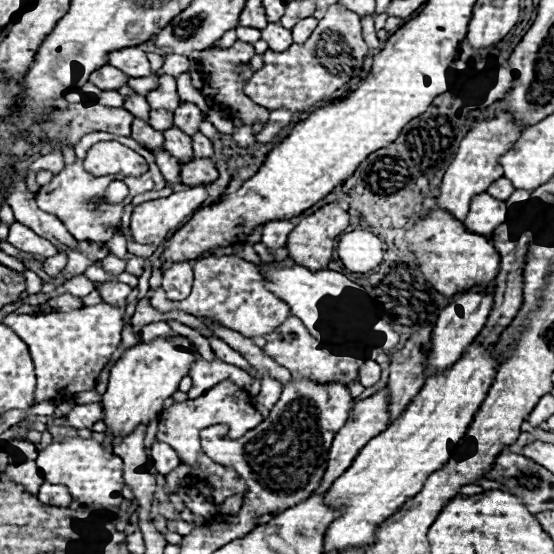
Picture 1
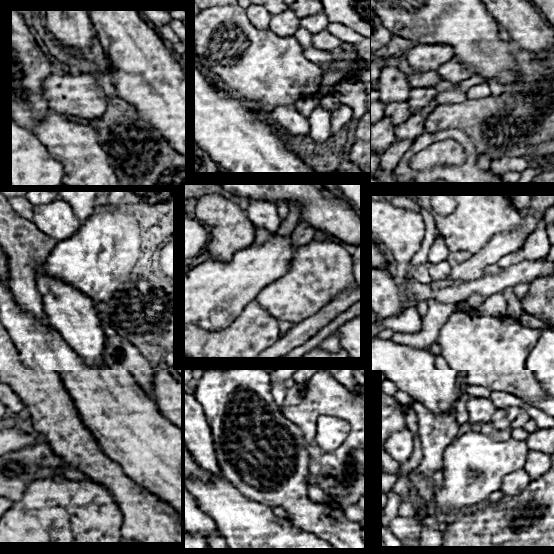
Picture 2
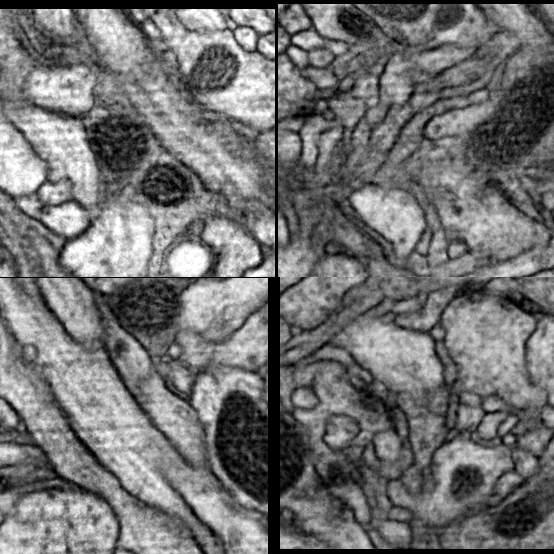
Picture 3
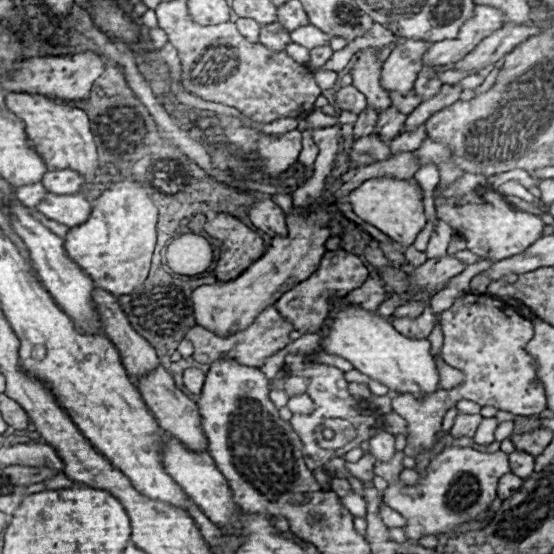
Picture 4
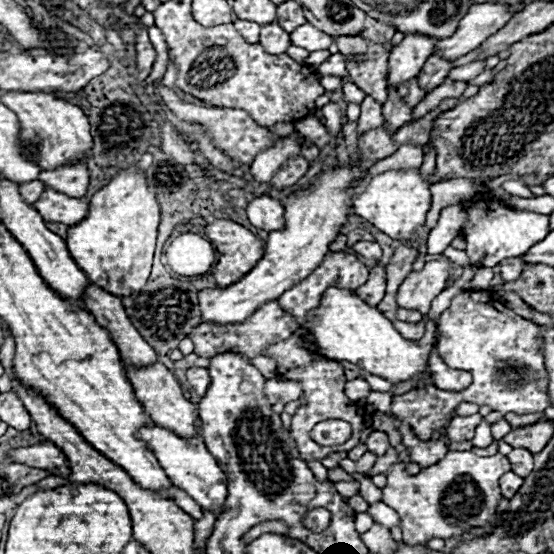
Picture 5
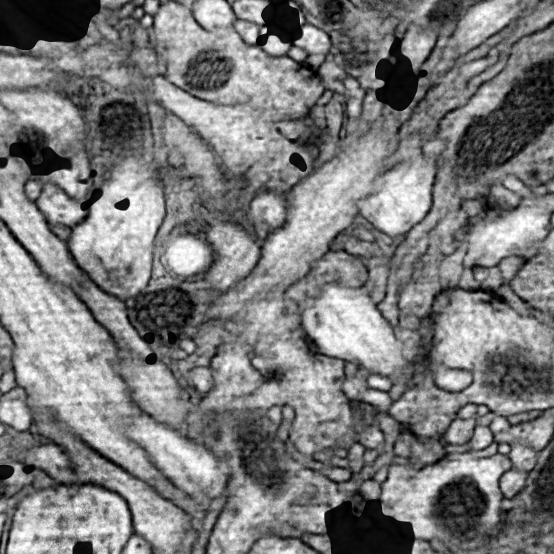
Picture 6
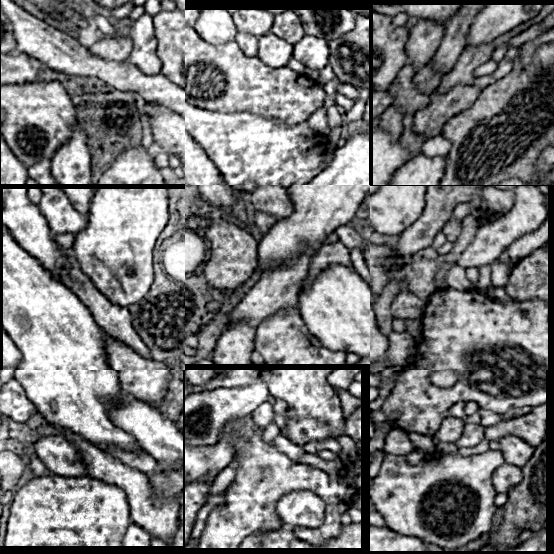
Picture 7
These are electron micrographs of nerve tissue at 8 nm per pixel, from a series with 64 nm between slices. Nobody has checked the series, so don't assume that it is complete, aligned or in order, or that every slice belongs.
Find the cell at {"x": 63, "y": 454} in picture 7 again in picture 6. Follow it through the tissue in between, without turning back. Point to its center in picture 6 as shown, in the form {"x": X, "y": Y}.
{"x": 50, "y": 460}

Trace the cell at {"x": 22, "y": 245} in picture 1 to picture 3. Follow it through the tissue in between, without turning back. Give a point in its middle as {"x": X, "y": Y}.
{"x": 543, "y": 236}

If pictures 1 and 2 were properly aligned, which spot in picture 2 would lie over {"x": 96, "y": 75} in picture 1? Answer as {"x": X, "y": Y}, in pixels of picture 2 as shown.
{"x": 458, "y": 72}

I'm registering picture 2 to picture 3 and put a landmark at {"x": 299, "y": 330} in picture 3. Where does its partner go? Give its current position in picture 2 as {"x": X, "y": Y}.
{"x": 286, "y": 322}

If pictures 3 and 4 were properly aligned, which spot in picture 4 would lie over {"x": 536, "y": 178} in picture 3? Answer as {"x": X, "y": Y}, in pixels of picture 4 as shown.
{"x": 535, "y": 174}

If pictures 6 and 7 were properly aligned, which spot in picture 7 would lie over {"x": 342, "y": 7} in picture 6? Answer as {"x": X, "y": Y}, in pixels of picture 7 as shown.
{"x": 341, "y": 17}

